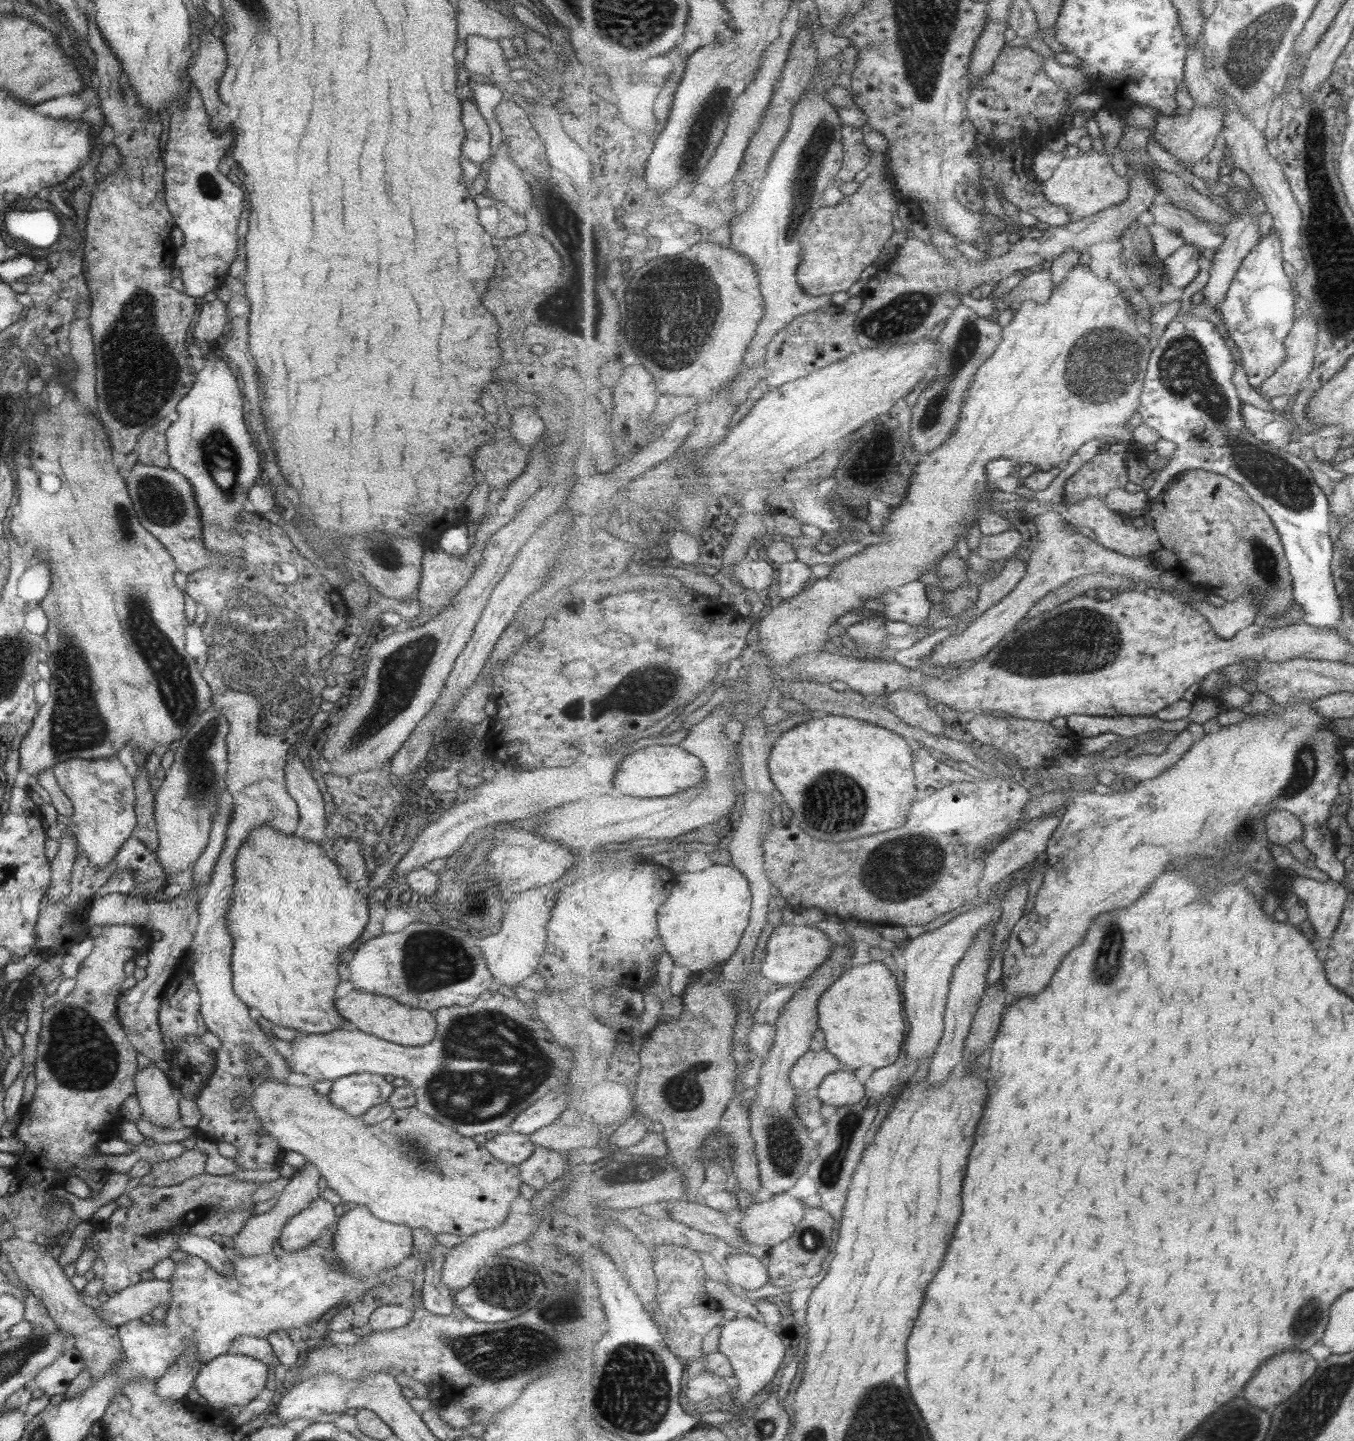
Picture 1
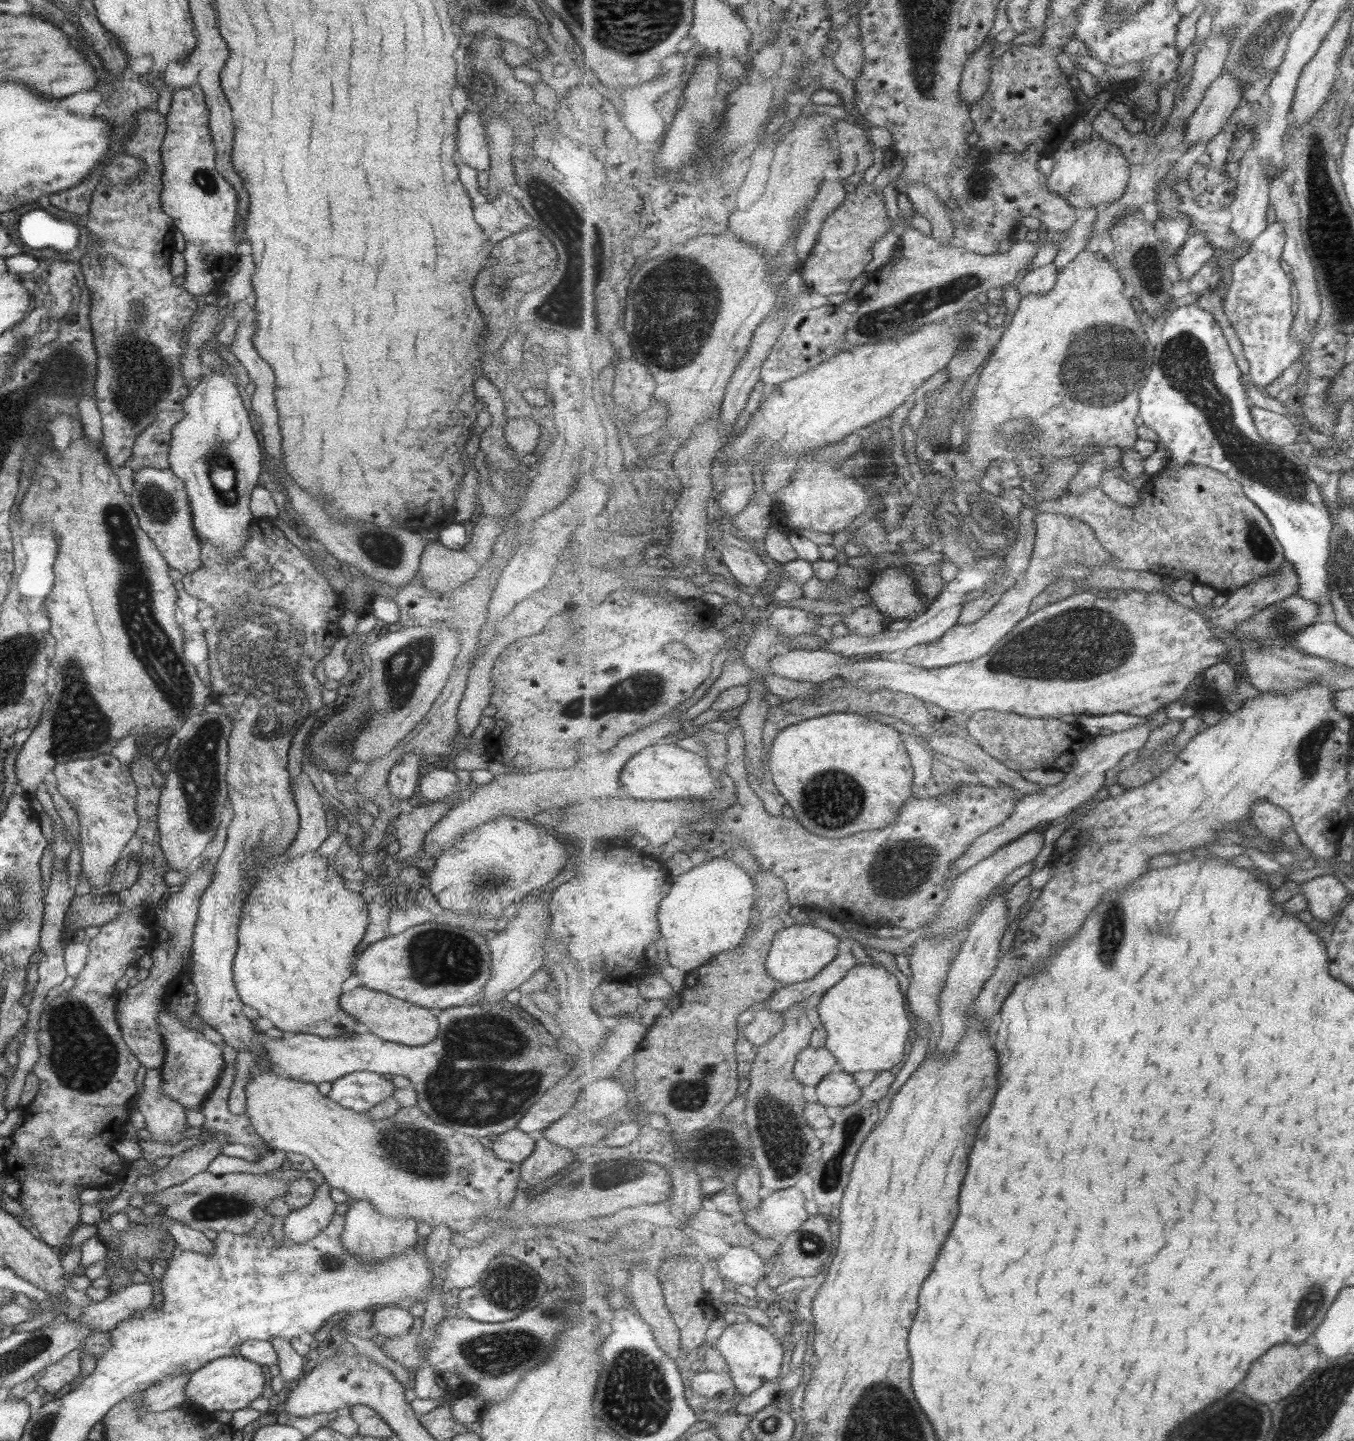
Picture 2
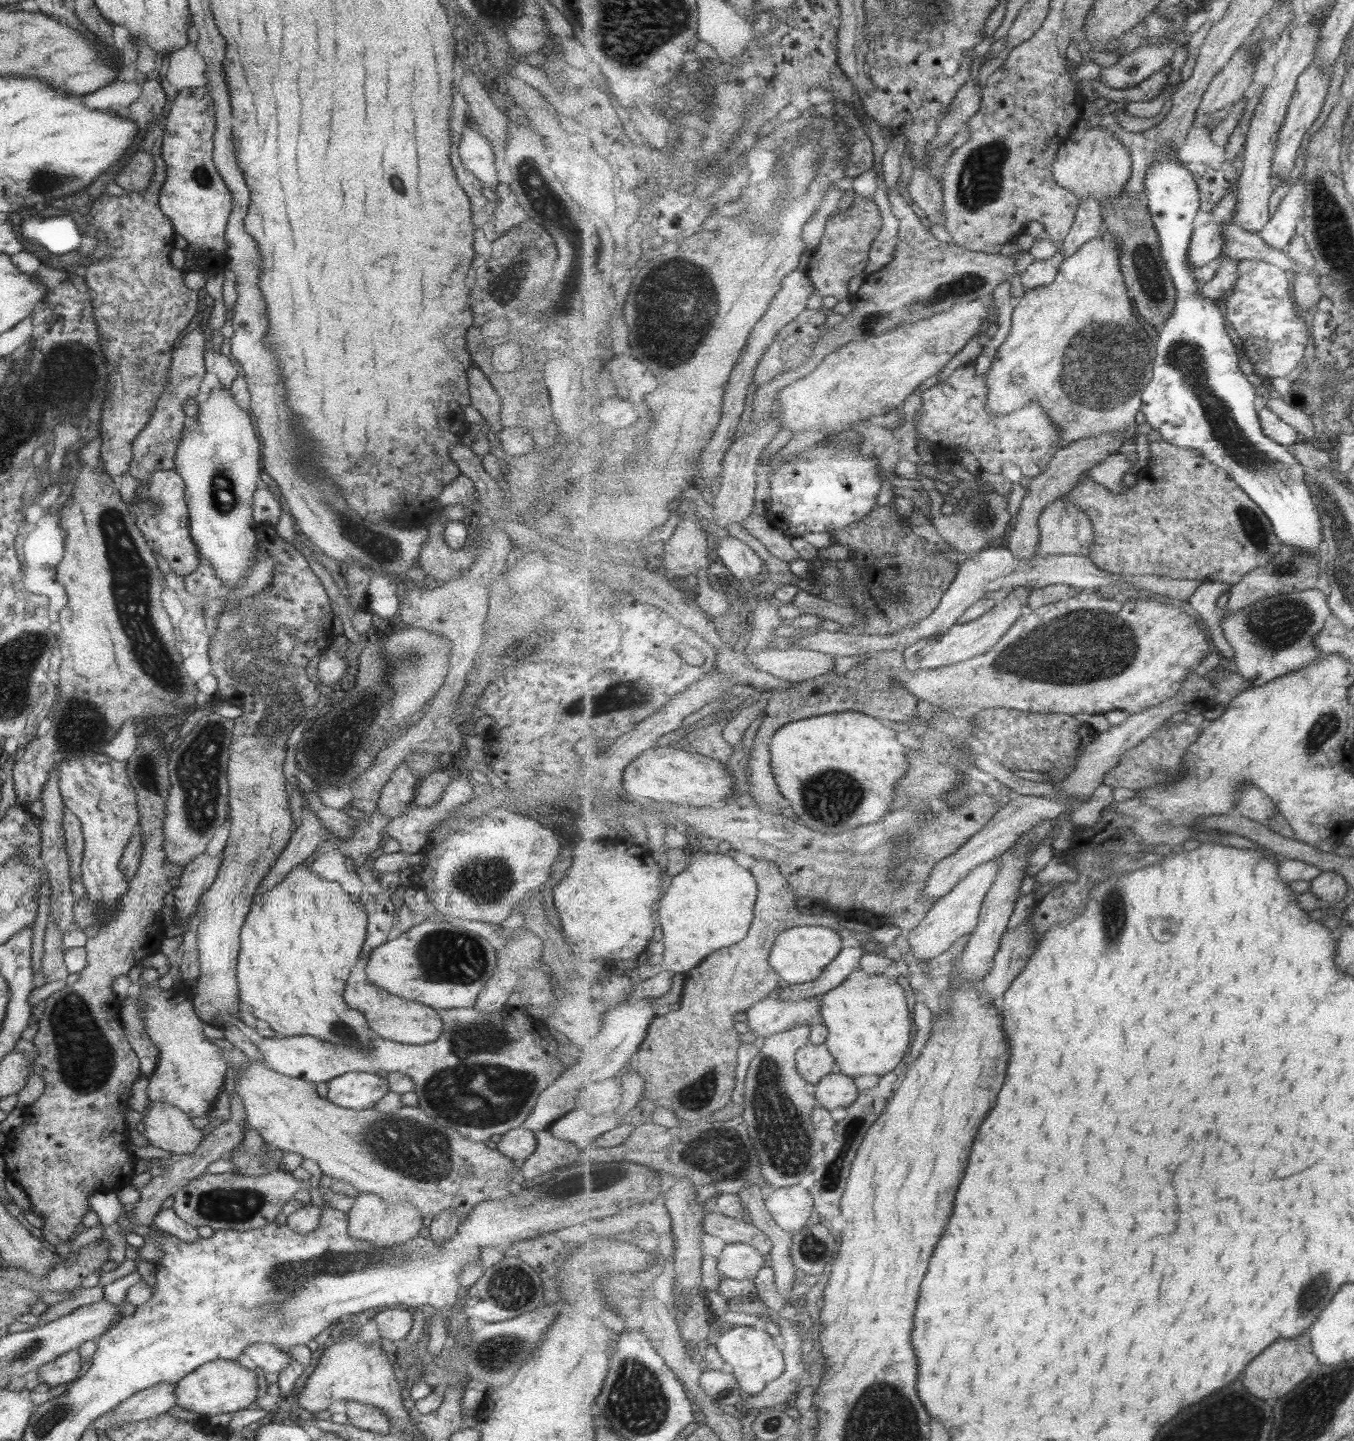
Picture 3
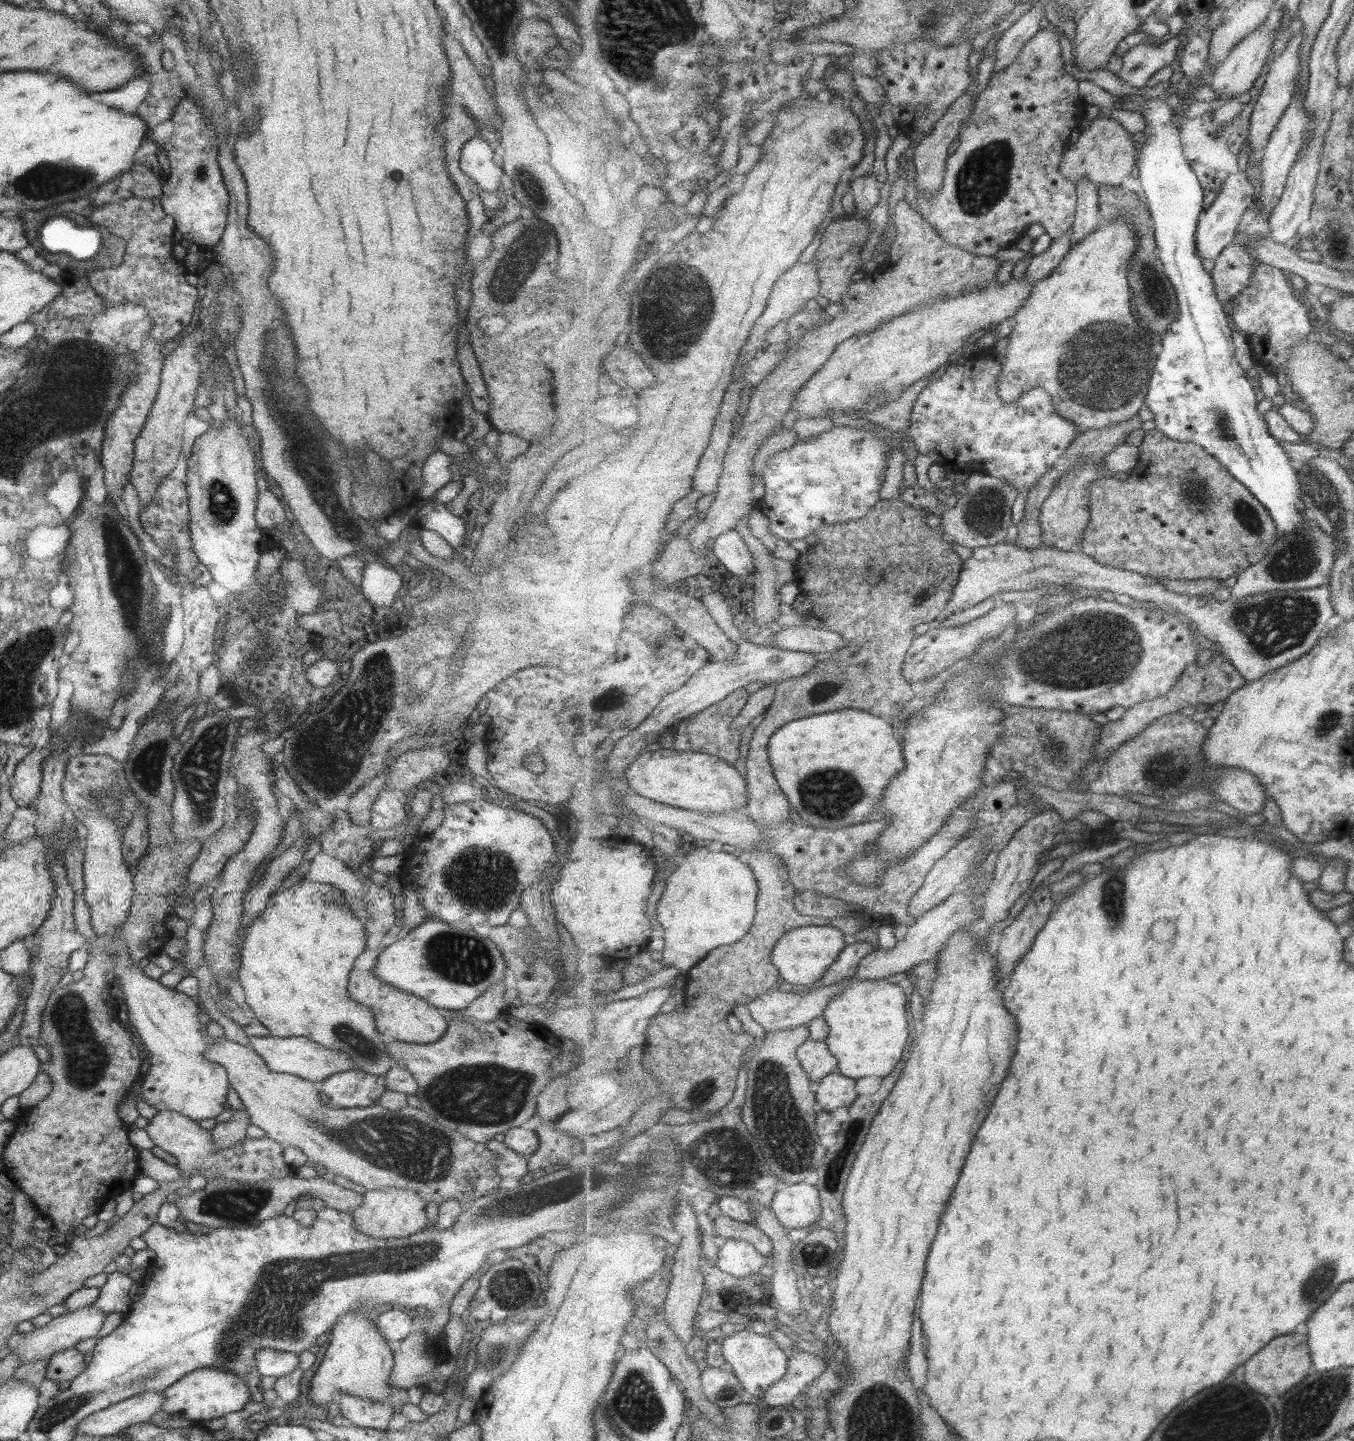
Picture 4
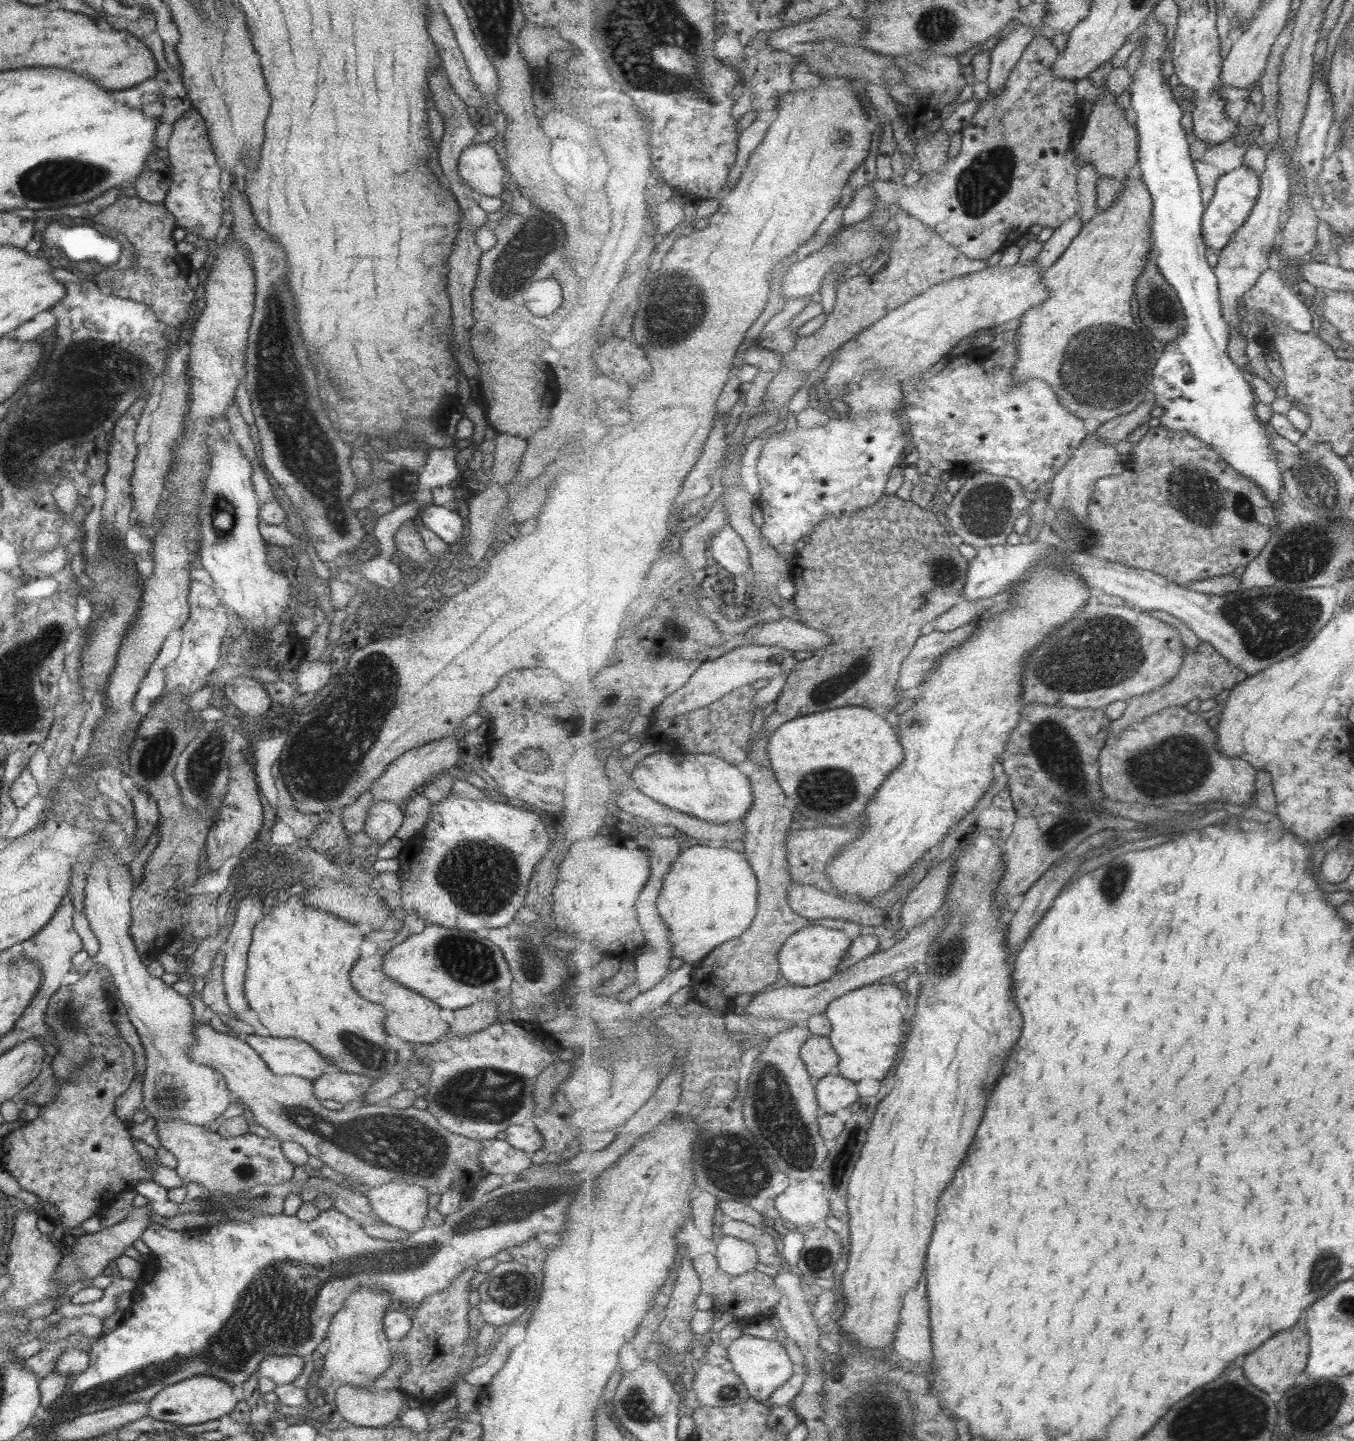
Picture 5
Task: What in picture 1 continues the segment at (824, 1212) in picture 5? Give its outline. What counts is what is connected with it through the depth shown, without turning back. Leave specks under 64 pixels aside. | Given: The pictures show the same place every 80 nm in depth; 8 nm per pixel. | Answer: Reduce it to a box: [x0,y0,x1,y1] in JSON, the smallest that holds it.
[737,1192,804,1246]

